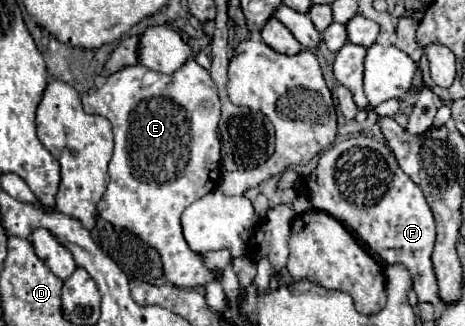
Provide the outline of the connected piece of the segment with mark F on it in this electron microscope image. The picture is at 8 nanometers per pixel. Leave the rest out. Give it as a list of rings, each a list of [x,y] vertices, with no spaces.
[[[356,136],[350,140],[336,142],[332,148],[328,148],[320,160],[316,170],[308,178],[310,188],[310,202],[316,210],[322,210],[336,220],[340,220],[354,236],[356,240],[366,246],[370,252],[374,252],[384,264],[402,264],[408,268],[412,278],[412,288],[418,296],[418,302],[428,304],[440,304],[438,288],[436,288],[436,276],[432,270],[432,250],[434,250],[434,238],[436,238],[436,226],[434,216],[430,212],[430,206],[420,192],[420,188],[400,170],[392,150],[368,136]]]

